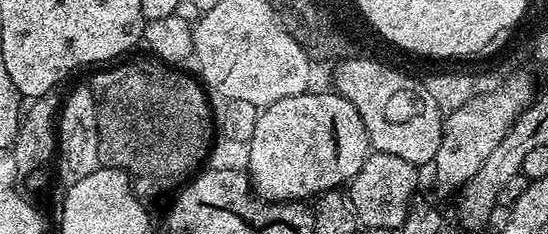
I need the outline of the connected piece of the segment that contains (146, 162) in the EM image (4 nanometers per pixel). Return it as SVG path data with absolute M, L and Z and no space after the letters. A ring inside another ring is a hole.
M120 61L107 69L97 70L100 72L90 80L98 113L98 153L103 166L113 167L115 171L128 176L137 197L151 205L155 199L168 194L171 196L177 188L189 182L209 158L214 142L212 107L208 104L209 96L201 80L196 77L191 79L186 72L180 71L184 69L177 69L160 61L124 62L128 61Z

